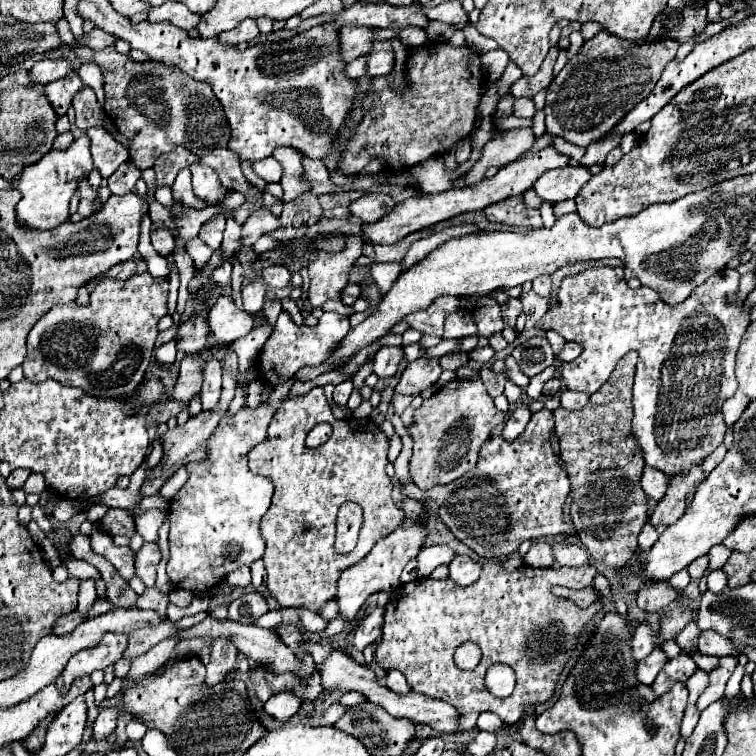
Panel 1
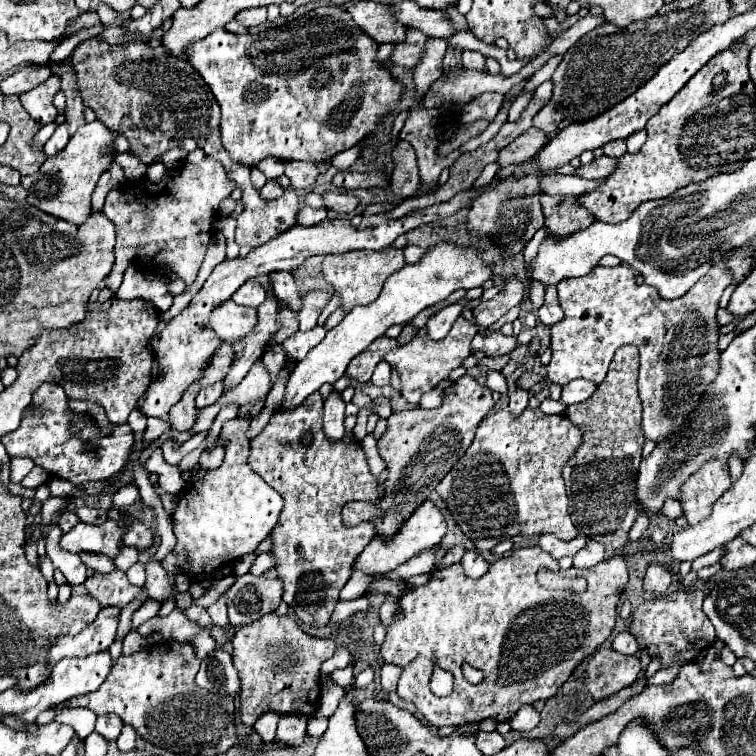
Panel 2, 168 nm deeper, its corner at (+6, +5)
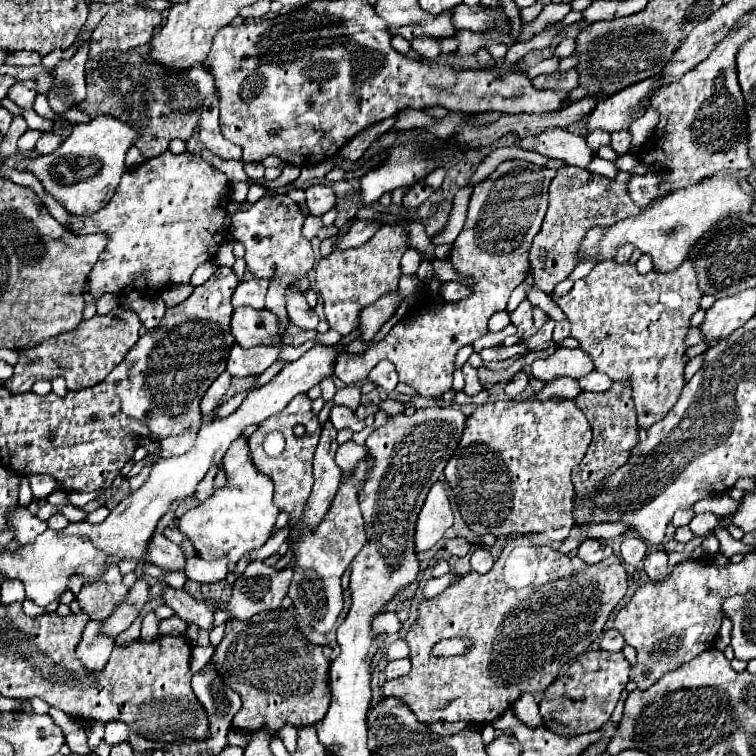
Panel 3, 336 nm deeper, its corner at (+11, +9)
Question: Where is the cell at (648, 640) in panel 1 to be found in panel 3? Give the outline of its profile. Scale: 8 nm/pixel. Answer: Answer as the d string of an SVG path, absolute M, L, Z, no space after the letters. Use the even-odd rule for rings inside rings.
M613 628L613 630L607 630L603 640L599 642L599 648L601 650L607 650L607 652L621 652L621 648L625 646L625 640L623 636Z

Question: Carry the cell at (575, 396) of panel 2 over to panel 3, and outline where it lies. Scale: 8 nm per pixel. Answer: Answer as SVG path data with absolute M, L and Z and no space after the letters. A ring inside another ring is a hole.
M593 370L593 372L589 372L587 376L579 378L579 384L581 384L581 388L587 390L587 392L605 392L605 390L611 388L613 380L611 380L609 376L605 376L603 372Z

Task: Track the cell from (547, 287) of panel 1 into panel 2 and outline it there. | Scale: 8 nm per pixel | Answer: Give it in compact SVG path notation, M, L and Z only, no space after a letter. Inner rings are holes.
M546 286L544 304L538 308L536 314L538 314L542 324L552 324L552 322L558 322L562 318L562 308L558 304L558 296L556 296L556 288L554 286Z

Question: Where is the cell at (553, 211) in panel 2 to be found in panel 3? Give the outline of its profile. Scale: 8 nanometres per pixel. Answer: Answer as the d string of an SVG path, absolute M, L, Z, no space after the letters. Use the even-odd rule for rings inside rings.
M565 166L563 170L559 170L549 188L549 210L545 214L541 232L535 236L529 250L535 288L545 294L553 294L555 286L573 272L573 268L577 266L581 240L585 238L585 232L589 228L609 228L609 224L617 224L629 216L635 216L637 212L641 212L641 208L633 204L625 184L609 180L605 176L597 176L577 166Z

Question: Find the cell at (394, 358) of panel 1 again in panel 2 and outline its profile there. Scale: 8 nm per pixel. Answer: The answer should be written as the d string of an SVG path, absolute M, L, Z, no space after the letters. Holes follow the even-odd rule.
M378 362L374 374L372 374L372 384L374 386L386 386L390 384L390 364L388 362Z

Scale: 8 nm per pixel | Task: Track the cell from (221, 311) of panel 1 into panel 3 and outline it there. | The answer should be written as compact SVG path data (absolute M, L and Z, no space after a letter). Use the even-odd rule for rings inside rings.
M249 306L237 308L231 320L231 334L241 348L251 346L273 346L273 336L277 336L277 316L269 310L255 310Z

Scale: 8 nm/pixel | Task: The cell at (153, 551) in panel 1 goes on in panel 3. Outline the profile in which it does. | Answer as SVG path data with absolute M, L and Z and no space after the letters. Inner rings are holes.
M165 588L163 598L165 598L165 604L171 606L175 614L185 622L197 624L201 630L207 630L207 632L213 630L213 614L217 608L209 608L207 604L193 600L185 590L175 590L175 588Z

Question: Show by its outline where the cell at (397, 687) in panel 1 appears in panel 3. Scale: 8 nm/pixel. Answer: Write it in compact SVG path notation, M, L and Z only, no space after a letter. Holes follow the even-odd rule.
M405 658L405 660L389 660L389 664L387 664L387 668L385 668L385 676L387 676L387 680L391 680L391 678L401 678L401 676L405 676L409 670L411 670L411 660L409 660L409 658Z

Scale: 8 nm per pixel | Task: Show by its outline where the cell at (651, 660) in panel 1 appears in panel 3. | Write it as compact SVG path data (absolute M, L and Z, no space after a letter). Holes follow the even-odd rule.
M593 650L575 658L541 696L539 710L545 728L565 738L599 730L611 718L615 704L619 702L621 692L629 682L629 670L631 666L625 660L623 652Z

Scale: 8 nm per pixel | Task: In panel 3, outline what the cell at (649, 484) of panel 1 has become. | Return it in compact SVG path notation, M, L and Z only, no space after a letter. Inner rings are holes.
M711 494L711 496L703 498L703 500L699 500L693 506L693 510L695 510L695 514L713 512L719 518L723 518L723 516L731 516L733 512L737 512L737 502L733 498L721 498L719 494Z

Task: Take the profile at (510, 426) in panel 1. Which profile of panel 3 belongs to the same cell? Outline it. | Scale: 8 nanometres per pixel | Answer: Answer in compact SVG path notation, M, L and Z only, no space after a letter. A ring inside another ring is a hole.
M517 372L515 376L513 376L513 380L505 386L505 394L509 396L509 398L515 398L515 396L519 396L525 388L527 388L527 384L529 384L529 376L527 376L527 372Z

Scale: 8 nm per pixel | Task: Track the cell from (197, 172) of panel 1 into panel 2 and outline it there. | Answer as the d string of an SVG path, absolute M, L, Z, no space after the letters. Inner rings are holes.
M204 158L200 164L184 164L180 172L166 172L158 184L138 180L130 184L130 192L128 188L112 190L106 196L103 212L116 228L116 262L112 276L106 278L106 286L116 292L130 262L144 266L168 262L186 284L192 284L202 266L206 248L212 242L214 230L210 222L218 216L220 202L228 198L234 188L236 184L228 180L224 166L218 160Z

